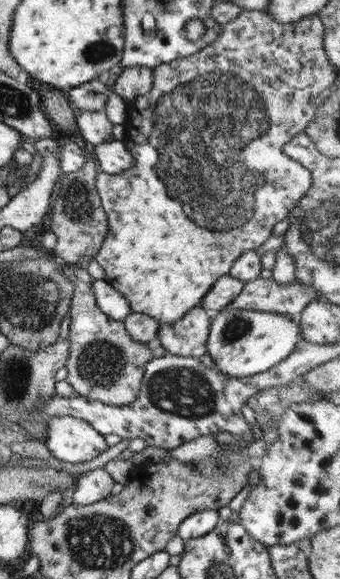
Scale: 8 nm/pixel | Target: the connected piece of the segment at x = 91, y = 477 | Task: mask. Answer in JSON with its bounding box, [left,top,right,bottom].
[71,469,114,506]

